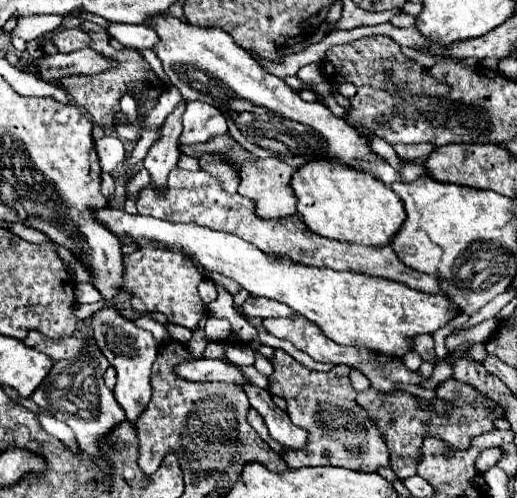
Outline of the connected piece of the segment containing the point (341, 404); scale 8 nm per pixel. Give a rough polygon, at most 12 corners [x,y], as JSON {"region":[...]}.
{"region":[[275,349],[271,393],[309,433],[291,469],[377,471],[389,451],[355,403],[351,369]]}

